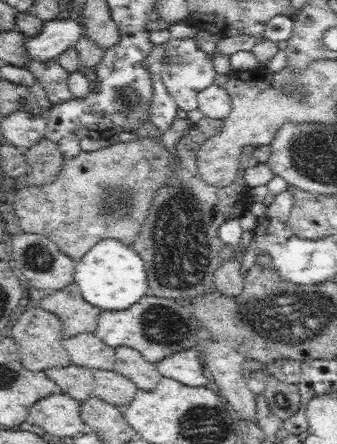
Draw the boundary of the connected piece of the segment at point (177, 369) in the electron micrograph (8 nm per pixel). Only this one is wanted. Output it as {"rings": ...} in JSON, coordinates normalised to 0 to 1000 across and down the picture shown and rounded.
{"rings":[[[582,784],[519,795],[463,818],[469,838],[567,872],[596,872],[623,858],[608,822],[593,813]]]}

